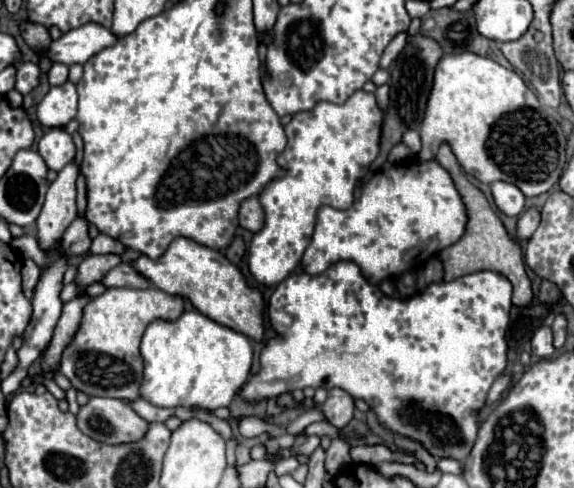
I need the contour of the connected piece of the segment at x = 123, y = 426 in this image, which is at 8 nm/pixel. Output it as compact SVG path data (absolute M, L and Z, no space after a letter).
M91 397L77 413L77 427L107 445L137 441L147 433L147 425L127 403L111 397Z

